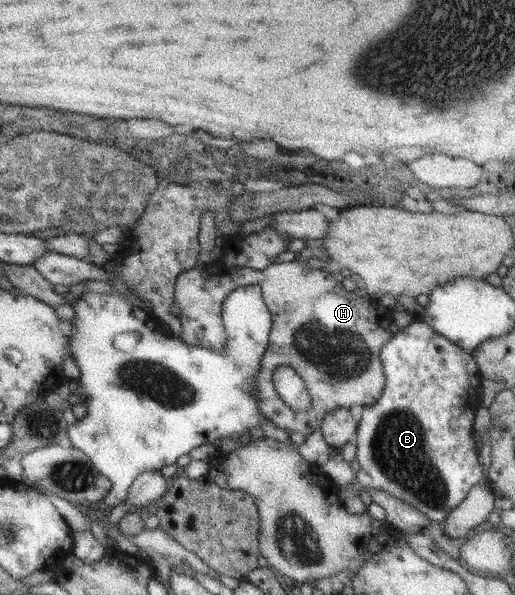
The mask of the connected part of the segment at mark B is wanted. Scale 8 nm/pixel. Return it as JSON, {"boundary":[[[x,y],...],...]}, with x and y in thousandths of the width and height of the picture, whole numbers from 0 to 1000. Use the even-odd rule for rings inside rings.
{"boundary":[[[802,538],[792,548],[775,553],[775,556],[761,563],[761,568],[753,571],[750,576],[742,578],[742,585],[738,585],[738,610],[742,610],[742,624],[746,624],[746,649],[742,654],[742,659],[738,661],[738,666],[734,671],[730,671],[728,677],[722,677],[720,681],[707,682],[707,689],[703,691],[703,701],[695,711],[695,716],[691,718],[691,775],[695,776],[695,782],[699,783],[699,788],[691,792],[687,803],[687,813],[680,813],[680,817],[674,818],[674,822],[680,822],[685,829],[699,830],[701,825],[715,824],[718,818],[722,822],[734,822],[738,825],[746,825],[757,834],[784,844],[792,845],[792,849],[800,849],[800,852],[808,854],[810,859],[816,859],[821,866],[827,866],[827,871],[837,877],[858,877],[866,866],[876,859],[876,855],[882,855],[899,839],[905,835],[905,830],[909,829],[909,824],[918,815],[924,815],[936,808],[936,790],[938,782],[932,778],[932,770],[928,768],[928,756],[920,753],[918,748],[918,706],[920,697],[924,692],[924,687],[928,684],[934,684],[932,669],[926,664],[924,654],[934,650],[934,630],[930,629],[928,615],[924,613],[924,608],[920,607],[918,595],[909,593],[901,590],[895,583],[889,583],[883,576],[874,576],[866,566],[858,566],[858,563],[850,563],[850,558],[843,556],[839,550],[831,550],[827,543],[819,541],[817,538]]]}

